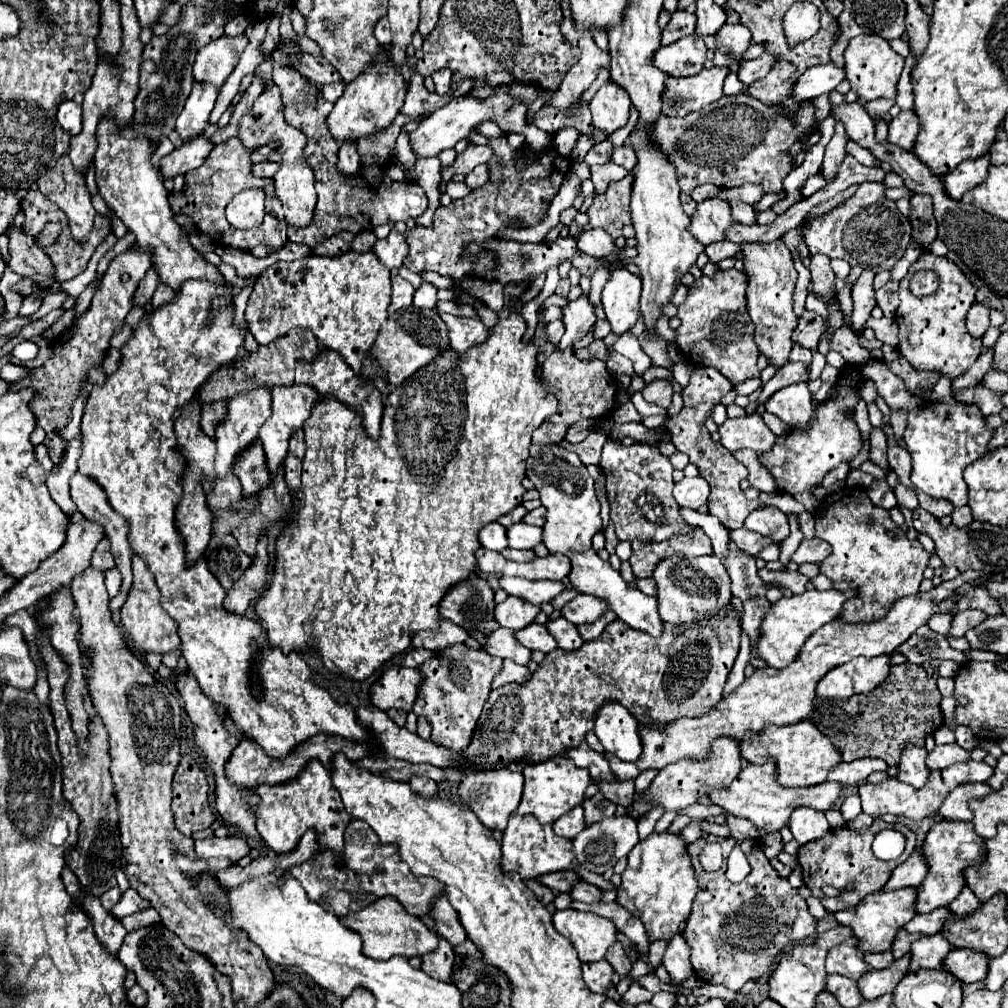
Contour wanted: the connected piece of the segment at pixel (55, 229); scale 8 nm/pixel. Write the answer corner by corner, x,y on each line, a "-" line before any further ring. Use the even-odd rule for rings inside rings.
49,223
45,225
45,229
35,237
35,243
41,247
41,249
47,249
51,245
57,243
57,237
61,233
61,223

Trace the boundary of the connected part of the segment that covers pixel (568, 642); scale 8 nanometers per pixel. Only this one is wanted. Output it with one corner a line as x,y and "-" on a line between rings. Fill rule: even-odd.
559,617
559,619
555,619
555,621
547,621
545,625
547,625
549,633
555,637
557,645
559,645
561,649
565,649
565,651
575,651
575,649
579,649
579,647
583,645
581,635
577,633
577,627
575,627
571,621
565,621
563,617

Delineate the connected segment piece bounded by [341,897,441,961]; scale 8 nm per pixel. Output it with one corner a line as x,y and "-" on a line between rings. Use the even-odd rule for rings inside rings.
381,897
373,905
365,907
361,913
351,913
341,917
343,925
357,931
363,937
363,953
371,959
385,961
393,955
401,957
421,957
425,953
431,953
439,945
439,933
431,931
419,917
413,917
405,911
405,907
397,905
393,897

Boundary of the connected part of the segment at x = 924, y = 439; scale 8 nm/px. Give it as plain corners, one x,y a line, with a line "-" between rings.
925,403
921,411
909,415
903,435
905,447
913,459
911,483
931,497
951,501
955,507
967,505
969,497
963,481
963,469
987,453
987,443
993,435
995,429
987,427
987,421
977,405

